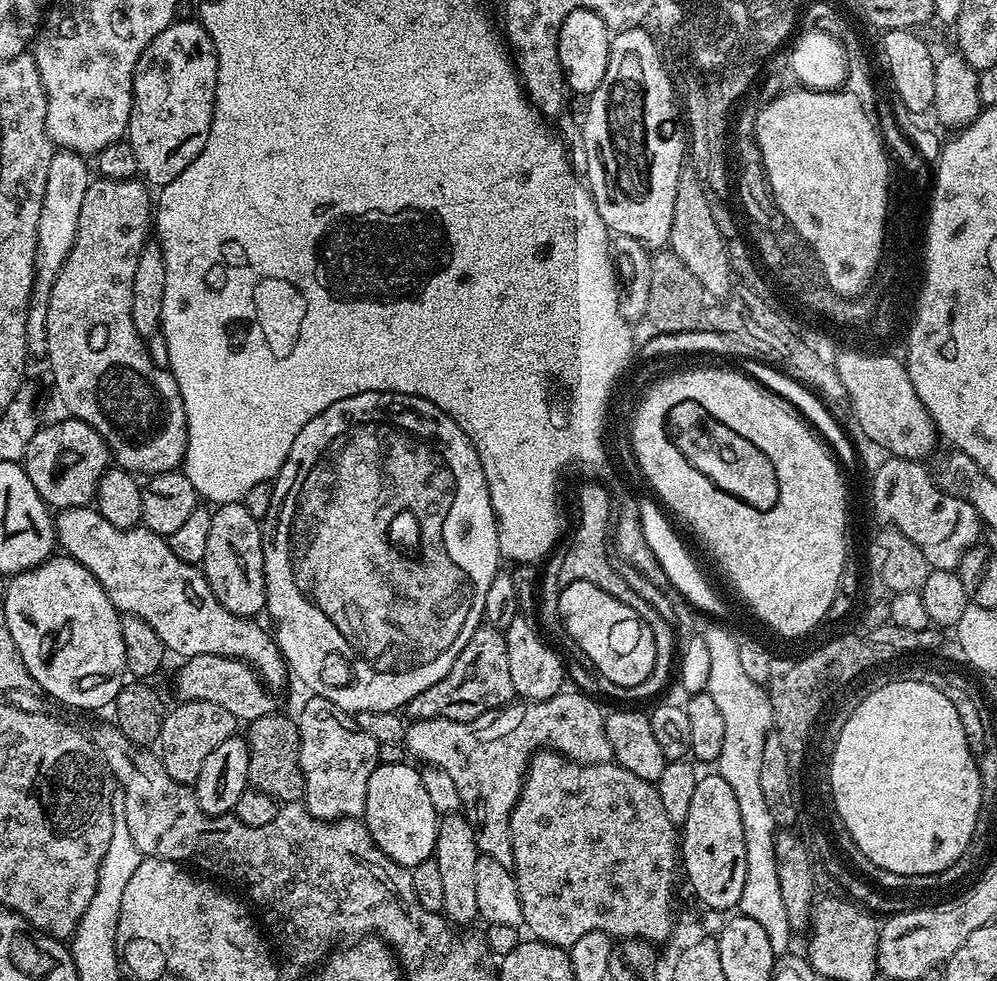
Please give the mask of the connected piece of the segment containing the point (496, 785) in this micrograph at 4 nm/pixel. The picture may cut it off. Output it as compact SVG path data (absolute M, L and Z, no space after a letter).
M561 690L557 696L550 697L549 700L533 700L531 702L513 702L505 707L496 709L495 712L487 712L482 714L476 720L470 722L454 722L453 720L417 720L409 723L406 728L406 749L412 756L424 760L425 765L433 768L440 768L446 774L450 774L450 779L454 782L454 786L458 786L458 798L462 805L463 815L467 816L468 821L473 824L476 829L476 845L481 856L489 856L494 858L494 862L500 863L501 866L514 869L514 846L512 845L512 835L510 834L510 818L514 806L520 797L520 791L524 785L524 778L528 775L528 761L541 750L551 750L560 753L561 756L568 757L569 760L577 760L579 764L611 764L614 757L612 755L612 747L610 746L610 738L606 738L606 730L604 729L605 709L600 709L594 701L588 697L589 693L584 690L575 690L576 692L568 692L569 690Z

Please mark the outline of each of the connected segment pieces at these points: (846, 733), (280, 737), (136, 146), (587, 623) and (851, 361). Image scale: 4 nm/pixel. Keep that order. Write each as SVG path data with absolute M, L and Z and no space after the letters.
M919 684L893 686L887 688L886 694L872 696L872 701L864 704L861 712L849 711L846 718L848 721L841 726L840 733L836 736L836 745L830 748L829 784L832 787L833 806L841 816L846 830L858 844L858 849L862 850L876 867L892 871L896 875L932 875L957 863L971 842L971 836L974 834L975 824L979 818L981 776L977 757L968 748L962 722L956 719L954 710L946 710L944 696L939 696Z
M272 712L247 725L248 782L259 792L265 792L277 802L294 804L304 799L304 775L300 765L300 725L295 719Z
M177 19L146 46L132 79L132 109L126 141L134 150L139 175L149 185L174 182L202 154L215 105L216 51L210 34L195 19Z
M581 580L570 582L570 586L566 586L562 590L557 602L563 631L568 631L569 638L584 651L585 658L593 664L591 667L597 673L600 671L599 675L603 679L614 682L618 686L629 688L630 686L638 686L638 682L642 682L652 673L654 662L656 661L654 634L651 633L650 627L647 626L646 622L634 610L630 610L630 606L625 606L623 602L618 602L618 598L610 598L610 594L606 594L606 590L598 590L598 586Z
M840 352L834 367L848 391L847 403L852 404L852 416L866 439L885 448L888 451L885 453L901 456L903 460L923 461L924 456L935 450L938 441L936 423L918 398L903 359L895 355L886 360L878 354Z

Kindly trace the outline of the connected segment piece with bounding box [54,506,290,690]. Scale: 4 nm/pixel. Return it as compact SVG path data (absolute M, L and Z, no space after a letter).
M92 506L61 508L54 519L59 547L91 570L102 590L106 590L110 602L121 613L150 622L169 653L177 652L180 658L198 654L234 656L251 664L272 690L290 680L288 663L275 639L269 633L267 636L255 619L235 616L226 606L213 600L203 571L195 564L182 562L182 558L170 550L165 537L143 526L110 526Z

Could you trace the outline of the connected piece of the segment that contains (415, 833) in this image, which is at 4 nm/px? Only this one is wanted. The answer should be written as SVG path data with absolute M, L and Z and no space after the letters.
M381 762L376 765L374 774L370 774L363 822L372 835L372 841L403 868L410 870L418 862L433 859L438 813L429 802L426 786L422 786L422 778L415 767L412 769L408 764Z

